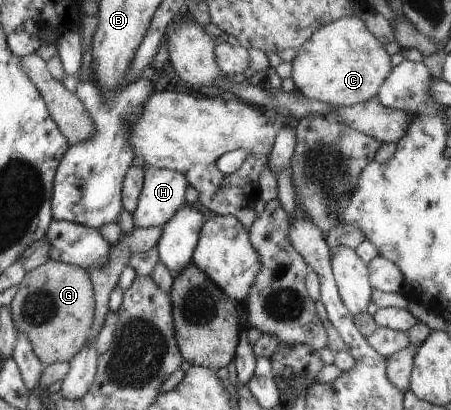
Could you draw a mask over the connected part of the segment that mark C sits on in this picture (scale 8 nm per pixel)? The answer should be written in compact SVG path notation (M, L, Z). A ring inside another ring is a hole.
M342 16L316 29L295 52L290 72L295 89L308 99L336 108L364 103L372 96L376 97L390 71L388 53L356 16Z

